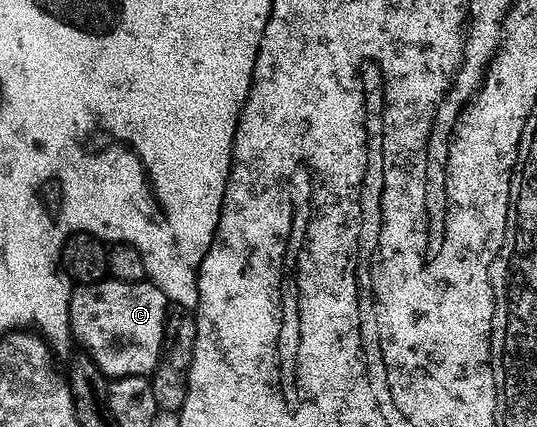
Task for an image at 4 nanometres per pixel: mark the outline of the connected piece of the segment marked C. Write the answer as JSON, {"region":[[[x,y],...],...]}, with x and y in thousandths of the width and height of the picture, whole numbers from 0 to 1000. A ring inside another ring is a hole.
{"region":[[[197,651],[175,665],[145,663],[128,710],[128,773],[138,799],[153,806],[156,831],[168,834],[199,885],[222,881],[277,881],[292,859],[311,780],[307,745],[311,705],[304,679],[276,653],[259,660],[229,660]]]}

